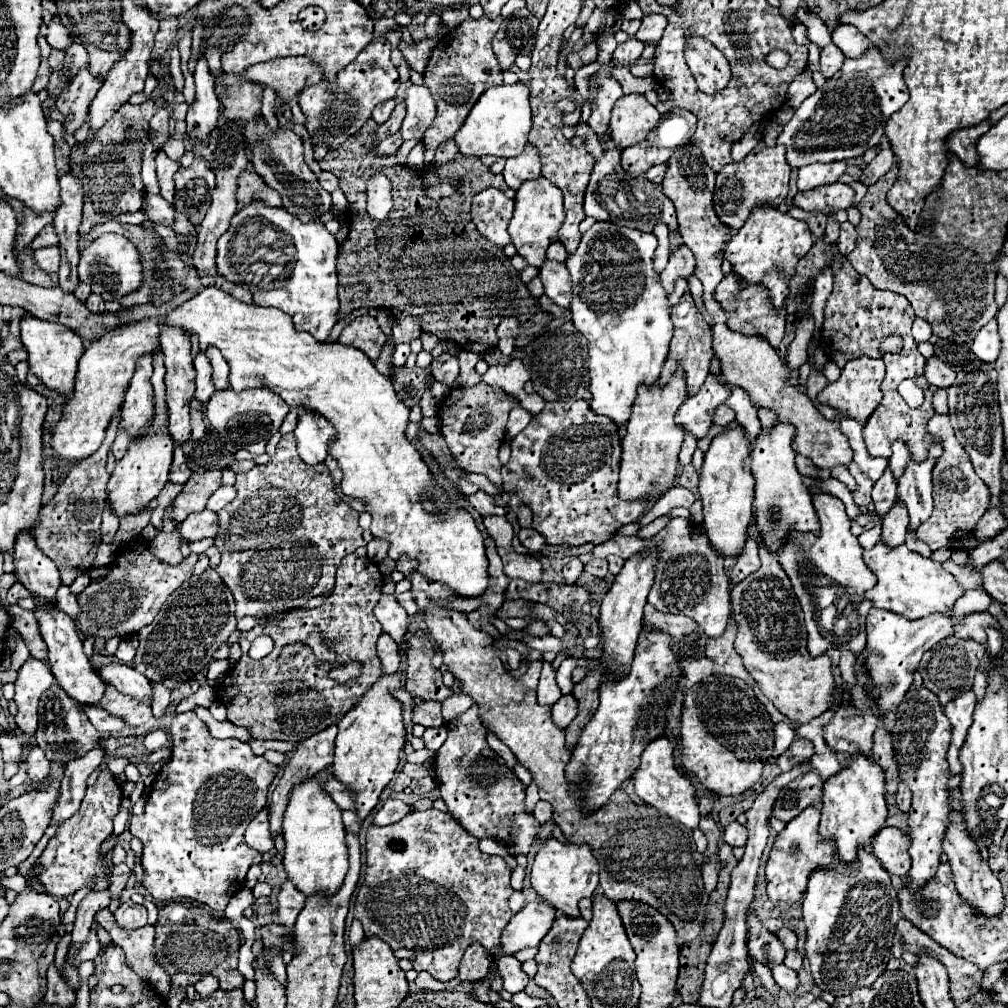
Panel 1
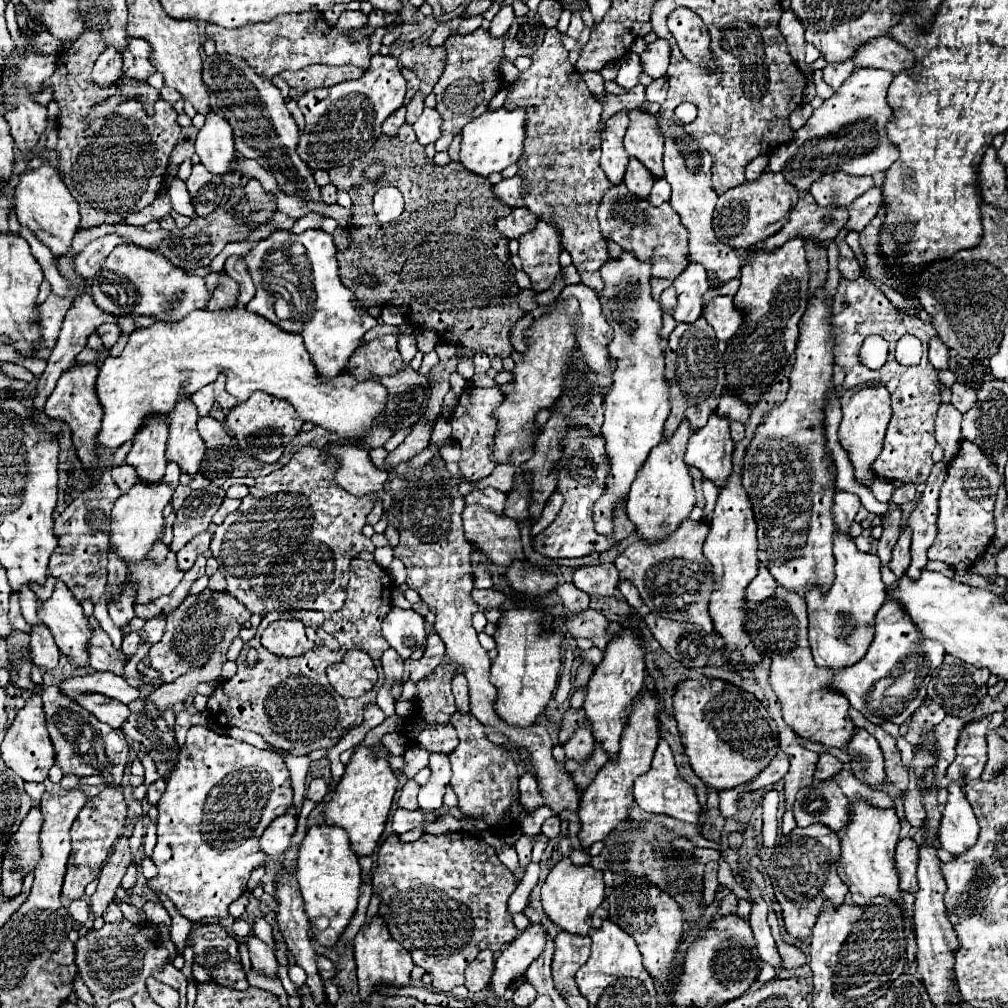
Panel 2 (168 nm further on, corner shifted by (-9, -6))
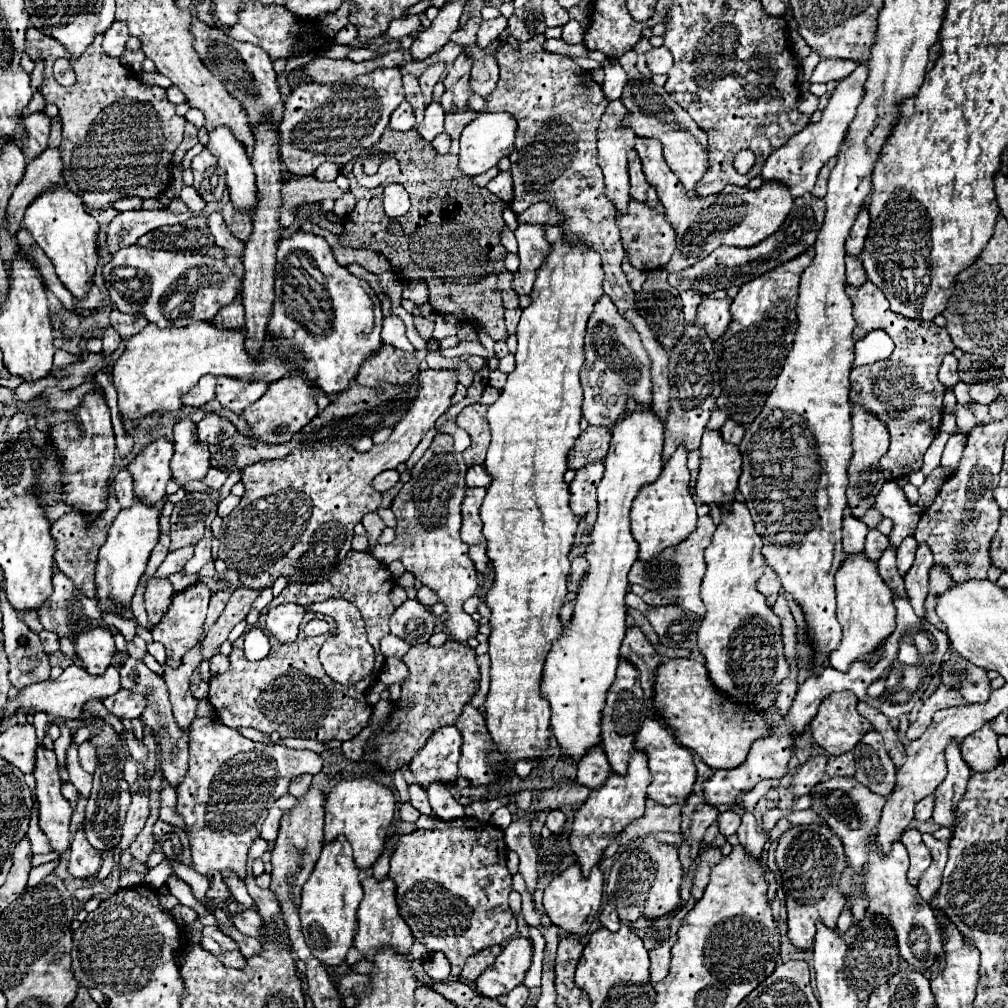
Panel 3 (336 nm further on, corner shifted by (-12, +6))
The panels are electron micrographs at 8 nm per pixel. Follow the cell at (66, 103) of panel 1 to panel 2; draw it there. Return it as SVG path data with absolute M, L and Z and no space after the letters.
M107 48L95 62L91 78L95 80L95 84L101 86L111 86L121 78L121 64L123 58L115 48Z

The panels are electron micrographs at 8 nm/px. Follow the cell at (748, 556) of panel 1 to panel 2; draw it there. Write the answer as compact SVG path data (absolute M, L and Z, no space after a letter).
M759 566L759 574L749 582L745 594L747 594L747 600L751 602L759 602L759 600L765 600L769 596L773 596L773 590L775 590L777 582L773 580L771 572L765 568L765 566Z

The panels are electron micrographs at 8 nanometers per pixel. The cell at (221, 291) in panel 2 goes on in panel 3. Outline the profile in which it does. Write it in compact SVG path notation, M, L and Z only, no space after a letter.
M236 298L230 306L224 306L214 322L222 330L244 330L244 306L242 298Z

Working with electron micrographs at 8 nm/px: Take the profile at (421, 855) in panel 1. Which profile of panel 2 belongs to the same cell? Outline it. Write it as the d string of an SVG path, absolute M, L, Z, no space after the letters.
M449 832L449 834L439 834L439 836L435 836L435 834L423 834L423 836L421 836L419 840L415 840L415 842L401 842L397 834L387 836L387 840L381 844L381 848L379 848L379 852L377 852L377 870L375 870L375 874L373 874L371 884L373 884L373 892L381 898L377 916L387 924L387 928L389 928L393 940L397 940L405 950L411 952L413 964L421 966L427 974L431 974L431 978L433 978L431 984L433 984L435 990L445 990L445 992L449 992L449 990L453 990L455 986L461 986L461 984L465 982L465 978L463 978L465 968L473 962L473 958L475 958L481 950L485 950L485 948L487 948L487 950L493 950L493 952L495 952L495 950L501 950L501 948L505 948L509 942L513 942L515 936L519 934L519 930L517 930L515 924L513 924L513 914L507 910L507 900L509 900L509 896L515 892L515 888L517 888L517 878L515 878L515 874L497 858L495 848L491 848L485 840L479 842L479 840L477 840L475 836L471 836L469 832Z

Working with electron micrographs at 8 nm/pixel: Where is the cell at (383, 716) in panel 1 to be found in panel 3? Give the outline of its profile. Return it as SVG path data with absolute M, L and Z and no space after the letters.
M370 776L344 778L326 796L326 824L324 844L344 836L354 850L354 864L358 870L368 870L378 860L388 838L388 828L394 816L394 796L386 786L380 786Z

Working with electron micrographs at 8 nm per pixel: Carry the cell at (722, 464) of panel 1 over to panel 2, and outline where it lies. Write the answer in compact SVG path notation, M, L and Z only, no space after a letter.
M731 472L725 486L719 490L719 498L713 510L711 532L705 540L703 554L713 564L715 588L711 594L709 614L713 618L717 634L723 636L727 652L739 650L743 664L755 664L761 660L761 654L751 644L751 638L745 634L745 588L757 576L759 560L757 560L757 524L753 516L753 504L749 504L749 496L741 484L741 472Z

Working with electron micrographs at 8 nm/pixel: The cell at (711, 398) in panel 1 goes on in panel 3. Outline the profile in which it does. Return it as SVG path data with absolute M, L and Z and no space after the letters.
M704 432L702 436L702 446L700 446L700 454L702 454L702 466L700 466L700 474L698 474L698 482L696 482L696 494L700 498L702 504L708 506L718 506L718 508L730 508L730 504L736 498L736 488L738 488L738 478L742 472L742 456L738 446L726 444L720 436L720 432Z

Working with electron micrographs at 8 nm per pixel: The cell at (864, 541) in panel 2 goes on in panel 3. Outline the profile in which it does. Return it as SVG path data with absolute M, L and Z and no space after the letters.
M870 530L868 536L866 536L866 556L868 556L870 560L878 562L880 556L882 556L882 552L884 552L884 548L886 548L888 544L890 544L890 542L888 542L888 538L886 538L882 532Z

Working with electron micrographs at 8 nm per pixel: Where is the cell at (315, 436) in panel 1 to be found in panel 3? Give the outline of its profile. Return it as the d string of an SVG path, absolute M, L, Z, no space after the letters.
M386 470L386 472L382 472L382 474L378 474L378 476L374 478L372 486L374 486L378 492L384 492L384 490L394 488L394 486L398 484L398 480L400 480L400 474L398 474L396 470Z

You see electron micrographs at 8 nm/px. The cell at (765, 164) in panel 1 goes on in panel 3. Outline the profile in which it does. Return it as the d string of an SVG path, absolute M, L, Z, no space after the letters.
M636 138L636 152L638 152L640 160L642 160L644 176L646 176L648 184L652 188L656 188L656 192L658 192L658 200L664 206L666 220L672 224L672 228L676 228L676 252L674 252L672 260L666 264L668 272L678 272L678 270L684 270L684 268L688 268L688 266L704 260L704 256L712 254L720 244L740 246L740 248L756 246L762 240L766 240L770 234L774 234L782 226L782 222L786 220L786 216L792 210L792 194L780 182L766 182L758 190L748 190L746 186L744 188L740 188L740 186L726 186L722 192L712 194L708 198L688 198L684 186L676 180L674 172L668 170L668 164L664 162L660 144L656 140L652 140L652 138Z

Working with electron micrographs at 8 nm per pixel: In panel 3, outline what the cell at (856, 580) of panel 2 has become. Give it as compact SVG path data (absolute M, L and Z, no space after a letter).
M866 554L850 556L836 574L836 600L838 622L842 626L844 638L840 646L830 654L828 666L840 672L848 672L850 664L856 660L868 660L870 664L874 664L880 658L876 652L880 652L884 640L896 628L896 608L892 602L894 596L880 578L878 564L872 562Z

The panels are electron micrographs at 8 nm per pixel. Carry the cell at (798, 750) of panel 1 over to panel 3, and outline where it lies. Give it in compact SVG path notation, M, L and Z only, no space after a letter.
M852 752L842 754L842 756L830 756L828 764L826 764L826 774L830 778L834 778L834 776L850 776L852 778L856 774Z

